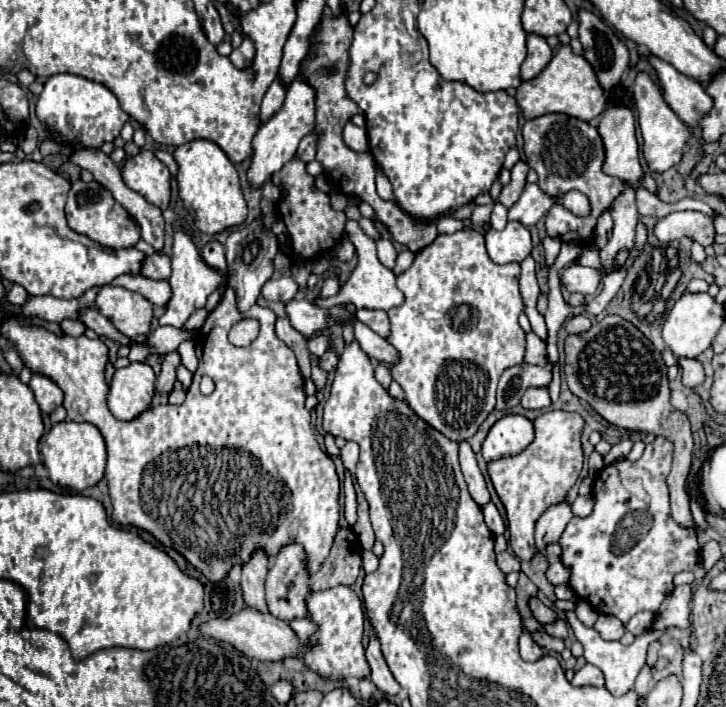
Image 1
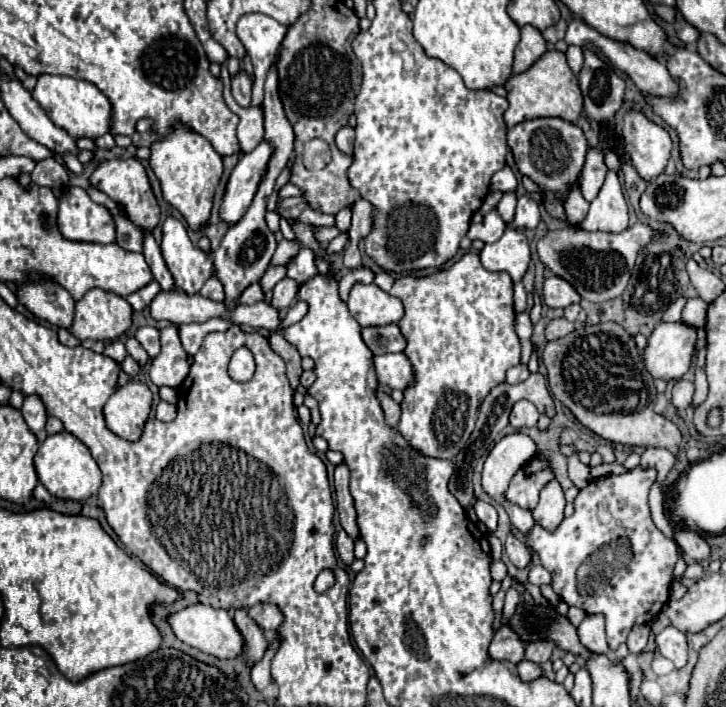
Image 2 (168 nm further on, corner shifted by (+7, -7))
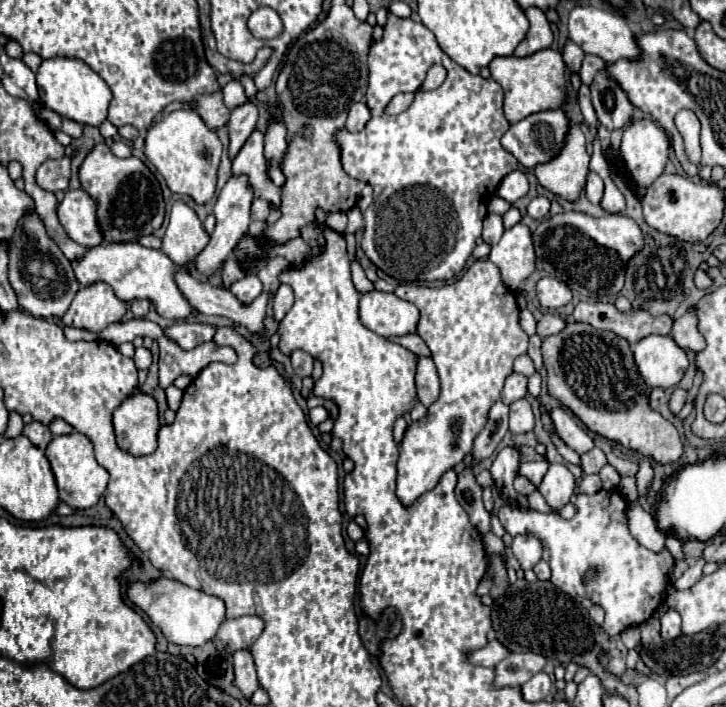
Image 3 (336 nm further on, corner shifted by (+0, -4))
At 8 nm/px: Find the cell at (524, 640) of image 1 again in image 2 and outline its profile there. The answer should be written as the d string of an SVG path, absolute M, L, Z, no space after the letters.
M522 660L522 662L518 664L518 674L520 674L522 682L532 682L532 680L536 680L536 678L540 678L540 676L542 676L542 670L540 670L540 666L538 666L538 664Z

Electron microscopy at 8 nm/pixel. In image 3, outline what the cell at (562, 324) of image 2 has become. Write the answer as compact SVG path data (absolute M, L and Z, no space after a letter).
M545 313L543 319L537 323L537 333L545 339L549 335L557 335L559 331L563 331L567 327L567 321L559 315L553 315L553 313Z

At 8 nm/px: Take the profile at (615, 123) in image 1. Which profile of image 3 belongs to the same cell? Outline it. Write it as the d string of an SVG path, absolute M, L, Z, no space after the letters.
M591 171L589 177L587 177L585 195L587 195L587 199L589 199L593 205L597 205L597 203L601 201L601 197L603 197L603 181L601 181L601 177L599 177L595 171Z

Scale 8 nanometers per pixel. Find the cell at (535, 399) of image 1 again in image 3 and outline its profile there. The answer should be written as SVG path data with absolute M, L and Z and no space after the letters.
M527 397L517 399L511 403L511 413L509 413L509 431L511 433L527 433L533 431L535 427L535 413Z

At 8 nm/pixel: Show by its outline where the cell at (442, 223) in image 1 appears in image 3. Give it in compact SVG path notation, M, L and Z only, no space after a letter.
M489 213L483 221L483 241L489 245L495 245L495 243L499 243L503 231L505 231L503 217L497 213Z

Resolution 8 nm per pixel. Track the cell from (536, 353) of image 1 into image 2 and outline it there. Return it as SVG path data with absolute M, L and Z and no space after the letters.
M514 366L506 374L506 382L508 384L518 384L518 382L524 382L528 376L530 376L530 372L528 372L526 366Z

